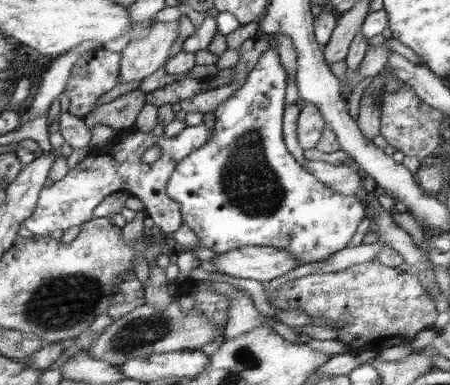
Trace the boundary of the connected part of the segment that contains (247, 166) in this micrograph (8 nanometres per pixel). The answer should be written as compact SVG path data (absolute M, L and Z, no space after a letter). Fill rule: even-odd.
M275 46L265 49L254 64L243 87L215 108L211 140L178 163L165 193L179 202L184 224L195 232L205 247L217 254L241 246L271 246L289 251L301 265L326 260L349 245L363 218L369 217L369 211L360 195L343 195L329 189L299 164L283 143L288 75L279 63Z

